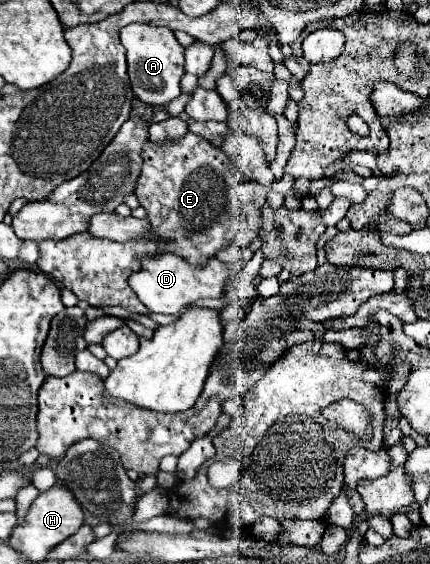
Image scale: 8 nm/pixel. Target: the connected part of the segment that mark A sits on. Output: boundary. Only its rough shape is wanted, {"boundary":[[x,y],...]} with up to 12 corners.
{"boundary":[[127,24],[121,44],[133,94],[181,94],[185,50],[165,26]]}

